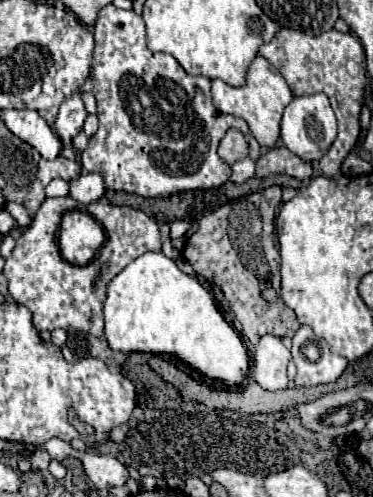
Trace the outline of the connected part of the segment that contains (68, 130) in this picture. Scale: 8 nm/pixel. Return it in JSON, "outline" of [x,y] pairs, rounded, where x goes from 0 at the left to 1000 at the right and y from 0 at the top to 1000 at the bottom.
{"outline":[[[214,187],[193,191],[193,195],[177,199],[177,203],[166,207],[166,215],[161,215],[155,239],[150,239],[150,247],[145,247],[150,272],[155,272],[166,284],[188,288],[188,284],[220,264],[231,235],[236,235],[236,227],[231,227],[231,219],[225,219],[225,207],[220,207],[220,199],[214,199]]]}

